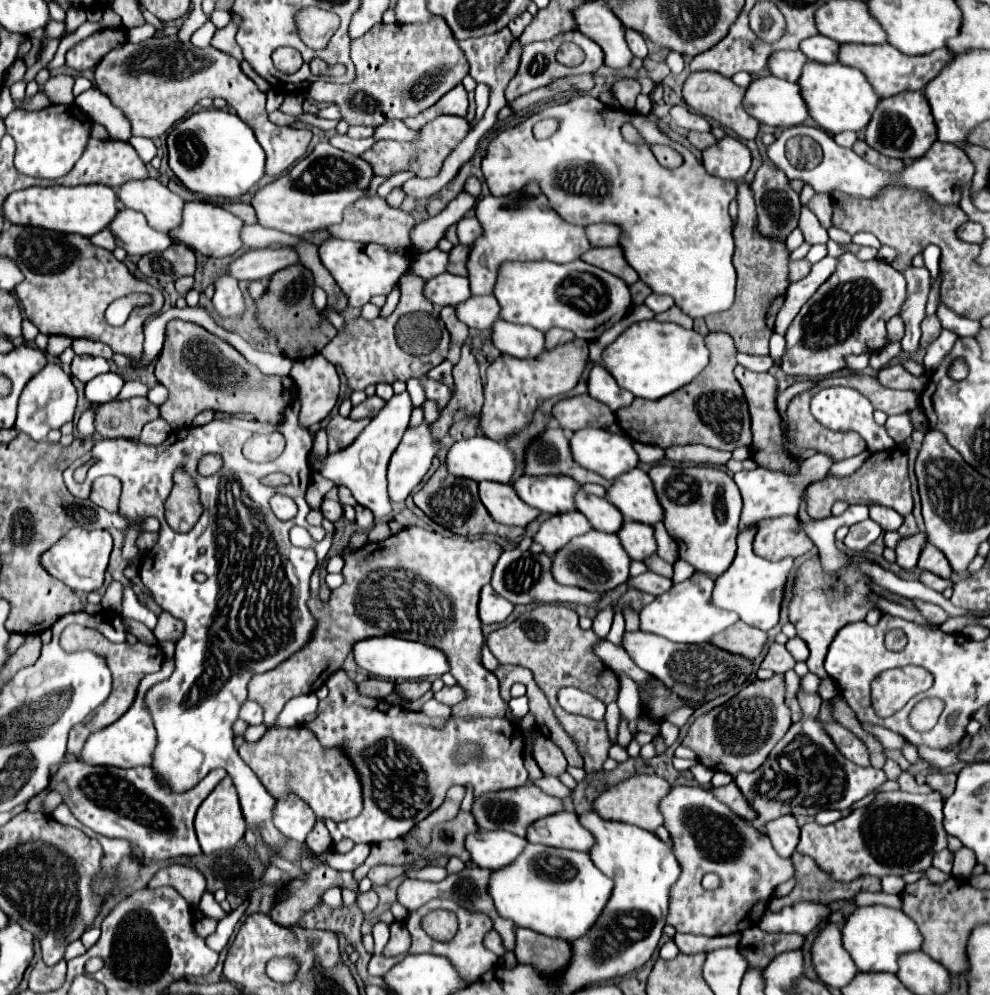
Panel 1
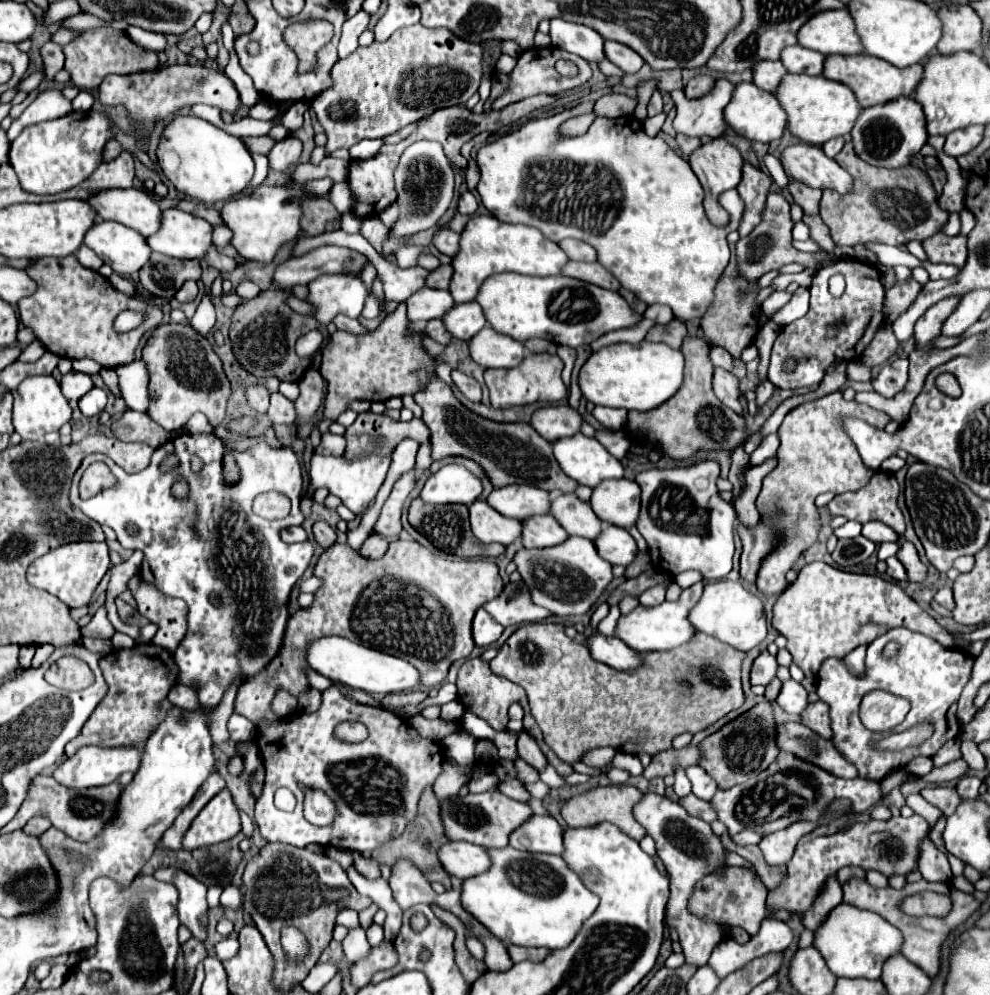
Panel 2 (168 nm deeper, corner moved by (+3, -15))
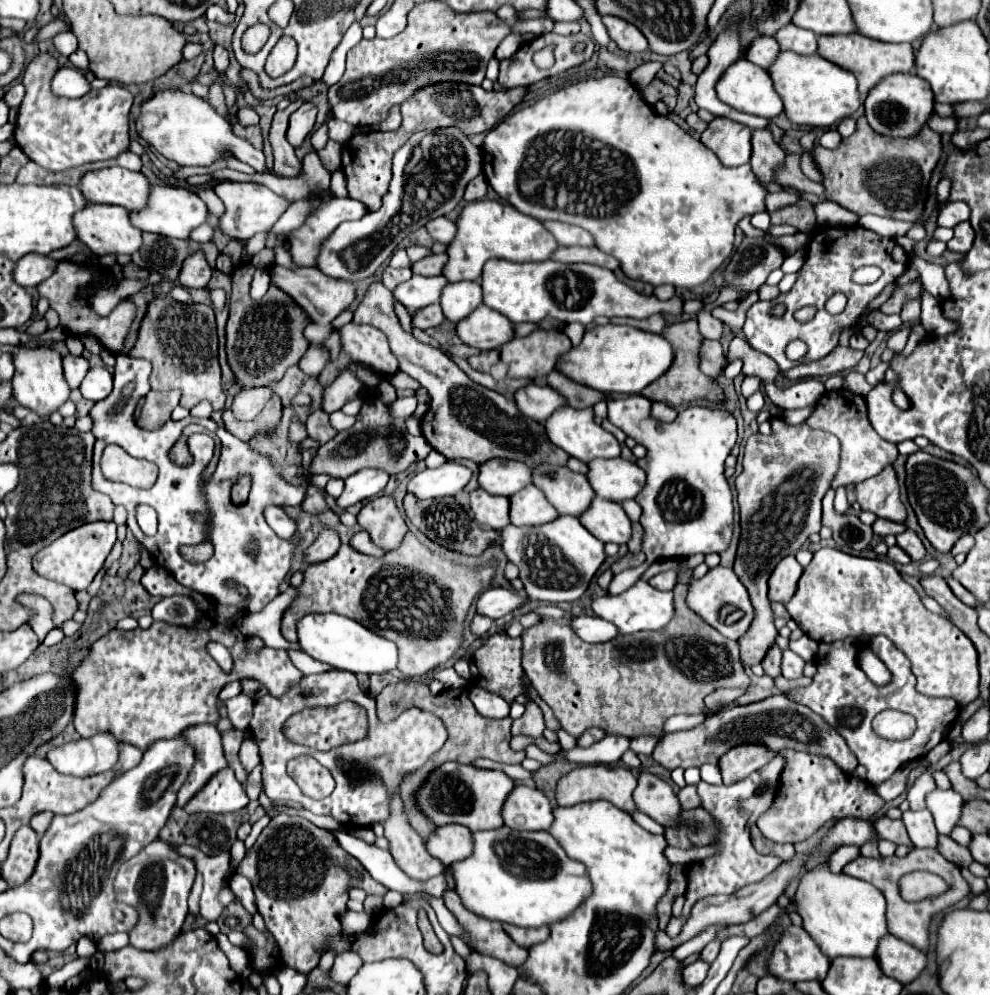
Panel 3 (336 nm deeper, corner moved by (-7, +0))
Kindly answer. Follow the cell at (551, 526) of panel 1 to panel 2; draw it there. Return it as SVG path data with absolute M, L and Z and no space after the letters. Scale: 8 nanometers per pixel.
M537 515L535 519L527 519L527 523L523 523L521 537L525 549L543 549L565 543L569 539L569 533L557 523L555 517Z

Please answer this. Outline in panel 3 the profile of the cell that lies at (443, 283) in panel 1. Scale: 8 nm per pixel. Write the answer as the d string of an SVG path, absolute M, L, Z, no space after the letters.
M411 276L407 282L401 282L393 290L393 296L407 310L419 310L419 308L425 308L427 304L439 302L439 296L445 284L447 280L443 276L433 276L433 278Z

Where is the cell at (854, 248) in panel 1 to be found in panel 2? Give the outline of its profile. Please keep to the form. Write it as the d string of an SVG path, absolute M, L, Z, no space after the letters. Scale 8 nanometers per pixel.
M767 193L767 201L765 201L765 211L761 215L761 223L743 239L737 241L737 261L739 261L739 273L747 279L759 279L761 275L765 275L771 269L779 269L787 263L801 263L805 267L813 267L813 269L821 269L825 265L833 265L837 263L837 257L821 251L821 253L801 253L791 245L791 229L793 229L793 221L789 215L789 203L783 195L779 193Z

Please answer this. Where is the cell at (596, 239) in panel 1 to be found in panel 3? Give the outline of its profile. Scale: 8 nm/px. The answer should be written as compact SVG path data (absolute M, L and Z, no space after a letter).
M541 222L557 240L559 246L589 246L593 244L593 236L589 232L585 232L583 228L577 226L569 226L563 222Z

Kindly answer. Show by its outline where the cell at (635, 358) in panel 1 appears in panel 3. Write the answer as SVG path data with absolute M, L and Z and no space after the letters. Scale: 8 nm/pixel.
M605 324L587 330L579 346L573 346L567 354L559 356L555 370L563 376L569 376L577 384L595 388L599 392L639 394L647 384L667 372L671 362L673 348L663 336L641 332L629 326Z

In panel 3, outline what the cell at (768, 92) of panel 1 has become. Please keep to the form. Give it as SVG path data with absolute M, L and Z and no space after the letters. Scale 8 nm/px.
M739 58L735 64L731 64L731 68L727 68L723 72L723 76L717 80L717 98L725 104L729 104L731 108L739 110L739 112L747 112L747 114L757 114L757 116L765 116L765 118L775 118L777 114L783 112L783 104L781 98L777 96L777 92L773 90L773 82L767 76L767 70L763 70L761 66L751 64L745 58Z

